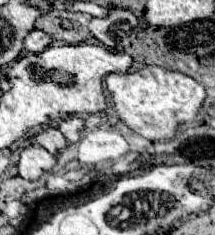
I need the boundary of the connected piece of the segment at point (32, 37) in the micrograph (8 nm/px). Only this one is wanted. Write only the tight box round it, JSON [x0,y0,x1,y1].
[24,30,52,54]

